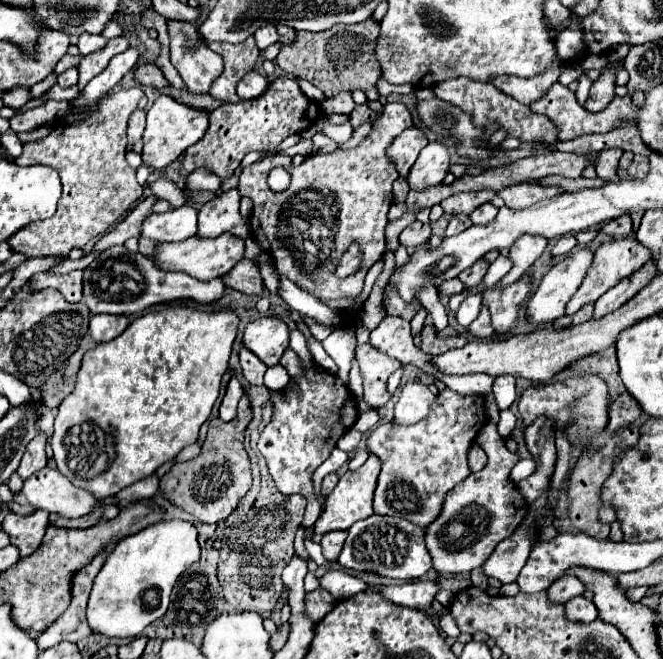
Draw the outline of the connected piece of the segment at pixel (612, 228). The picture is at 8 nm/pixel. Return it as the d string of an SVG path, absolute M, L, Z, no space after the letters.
M625 215L625 217L617 217L615 221L609 221L607 225L603 225L603 233L611 235L611 237L625 237L629 235L633 229L633 223L631 223L631 217Z

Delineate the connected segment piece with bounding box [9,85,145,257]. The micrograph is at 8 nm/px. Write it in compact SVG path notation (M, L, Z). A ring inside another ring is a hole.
M139 85L117 91L113 95L105 95L97 103L97 111L93 111L83 121L69 123L65 119L59 119L51 125L51 133L47 137L43 137L39 141L23 143L23 153L15 159L15 163L17 165L49 165L49 167L53 167L61 177L63 195L61 195L61 203L53 217L43 219L43 221L33 221L27 227L19 229L19 233L15 233L15 237L9 239L13 251L21 251L27 257L41 257L41 255L67 257L67 253L73 247L81 249L87 241L91 241L99 233L107 231L123 213L127 213L137 203L137 199L143 195L143 187L137 183L136 169L129 167L129 163L125 161L125 145L127 145L127 119L137 109L137 105L143 97L145 97L145 93Z

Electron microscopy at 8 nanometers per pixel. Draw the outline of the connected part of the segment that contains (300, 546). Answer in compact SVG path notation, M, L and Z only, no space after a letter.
M299 526L294 540L294 550L295 555L299 555L302 559L305 559L305 561L309 560L309 554L307 553L305 546L304 546L304 529L303 527Z

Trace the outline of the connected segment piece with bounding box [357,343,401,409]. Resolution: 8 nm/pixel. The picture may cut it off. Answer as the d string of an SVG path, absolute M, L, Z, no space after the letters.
M369 343L357 347L357 361L363 377L363 399L373 407L383 407L389 401L387 379L401 367L401 361L379 353Z

